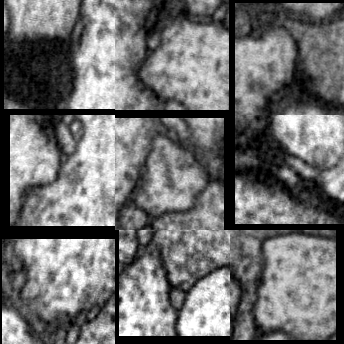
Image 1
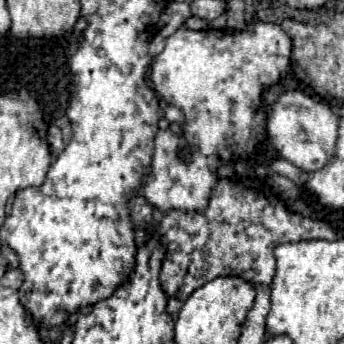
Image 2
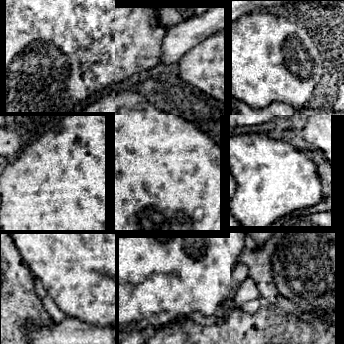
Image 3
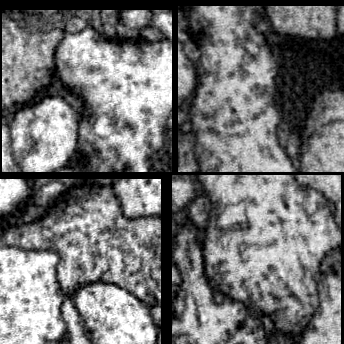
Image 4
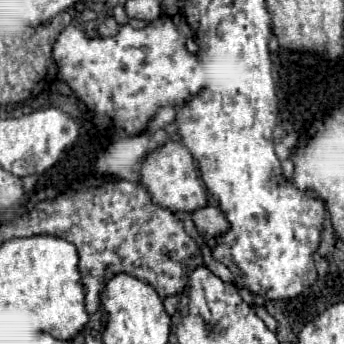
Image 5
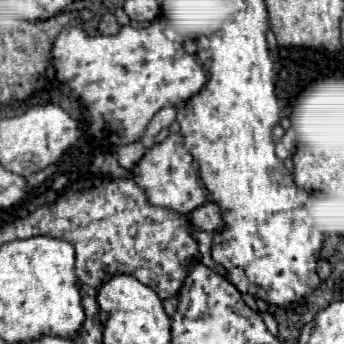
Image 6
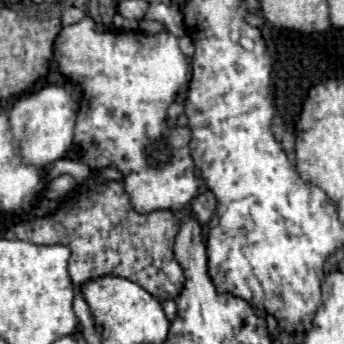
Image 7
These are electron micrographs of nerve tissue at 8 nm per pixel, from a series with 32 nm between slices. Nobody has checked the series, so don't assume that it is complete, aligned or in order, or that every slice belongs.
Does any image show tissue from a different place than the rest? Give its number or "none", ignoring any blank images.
3

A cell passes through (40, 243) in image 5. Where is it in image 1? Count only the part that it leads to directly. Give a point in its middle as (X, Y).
(310, 287)

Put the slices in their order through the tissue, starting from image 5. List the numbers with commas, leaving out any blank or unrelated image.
5, 6, 1, 2, 4, 7

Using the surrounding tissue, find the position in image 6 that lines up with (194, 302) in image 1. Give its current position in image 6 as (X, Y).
(153, 310)

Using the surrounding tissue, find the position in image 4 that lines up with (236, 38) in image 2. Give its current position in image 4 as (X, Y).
(109, 47)

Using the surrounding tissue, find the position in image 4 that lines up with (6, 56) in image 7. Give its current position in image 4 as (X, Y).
(8, 65)

